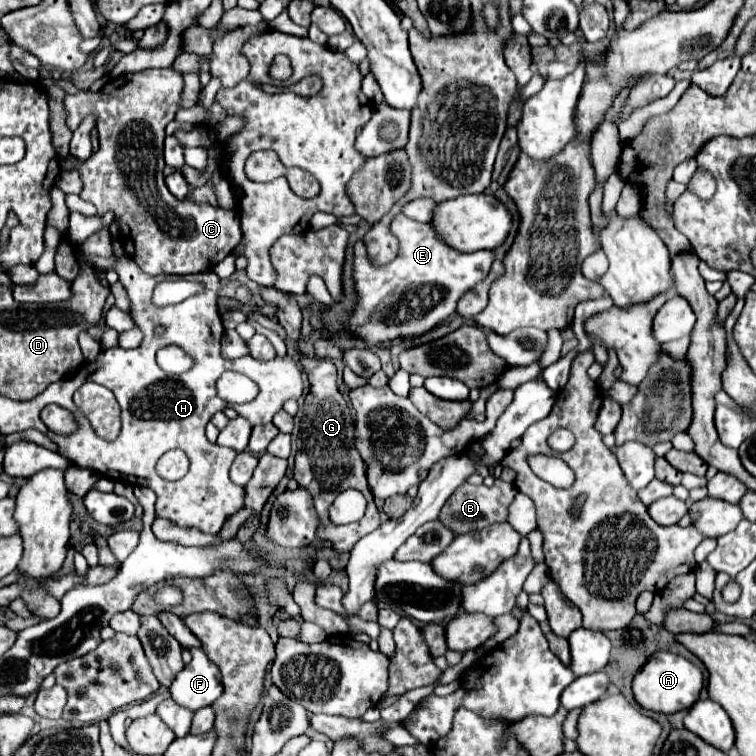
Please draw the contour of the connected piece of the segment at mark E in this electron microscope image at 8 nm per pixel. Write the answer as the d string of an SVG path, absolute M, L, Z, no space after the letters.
M396 215L392 219L390 233L398 237L400 251L398 251L398 257L386 267L374 267L366 257L366 249L364 249L362 241L354 243L352 279L354 279L354 287L356 287L356 305L346 321L346 331L348 331L348 335L362 339L364 343L370 343L370 345L382 343L388 339L396 339L396 337L424 333L424 331L430 331L432 327L444 323L456 311L458 299L466 291L470 291L478 281L482 281L486 277L486 273L490 271L490 265L494 261L492 251L458 253L458 251L450 249L446 243L442 243L436 237L430 223L418 223L418 221L412 221L404 215Z

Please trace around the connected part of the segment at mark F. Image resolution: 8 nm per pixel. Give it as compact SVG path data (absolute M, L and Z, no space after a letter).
M202 649L188 651L192 653L192 661L172 681L170 697L182 707L198 711L212 705L222 695L220 671Z

